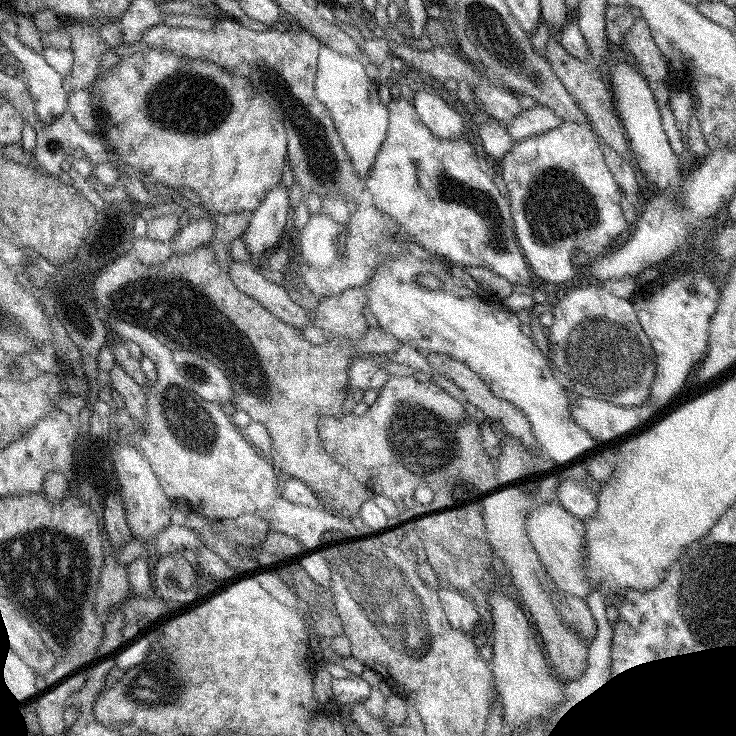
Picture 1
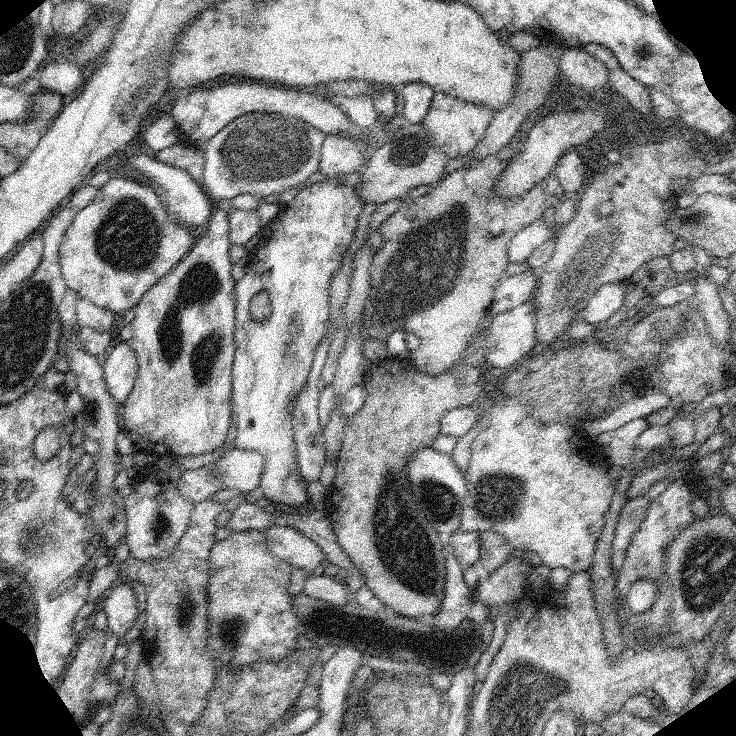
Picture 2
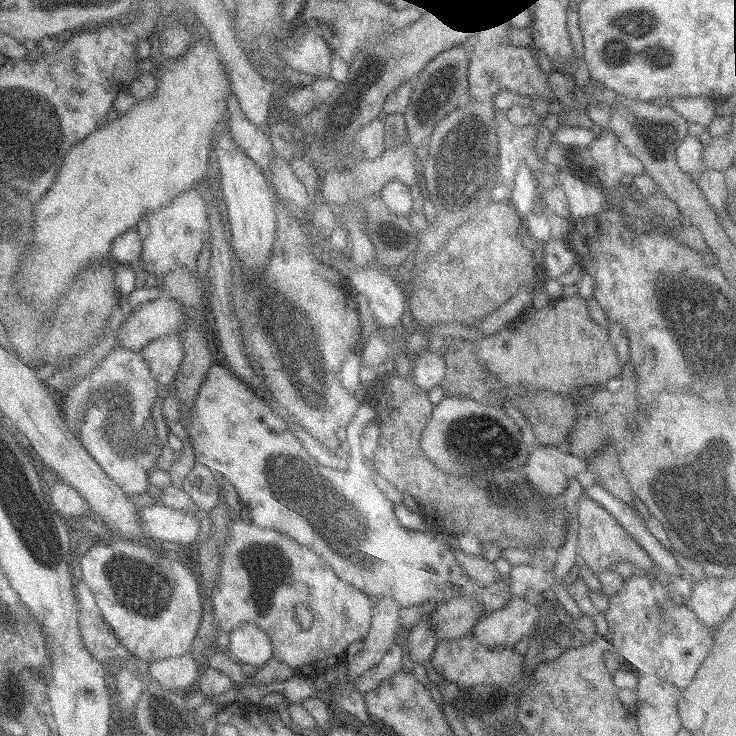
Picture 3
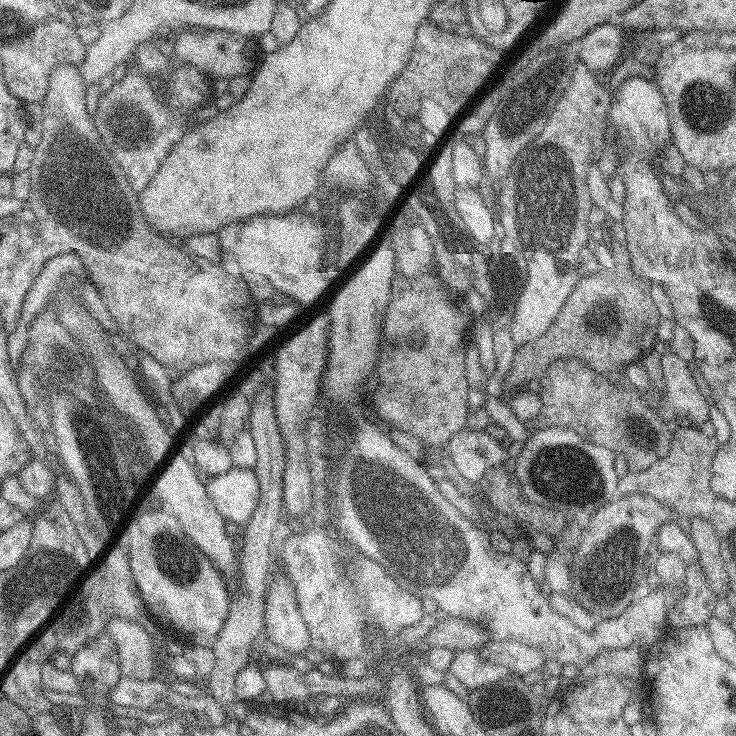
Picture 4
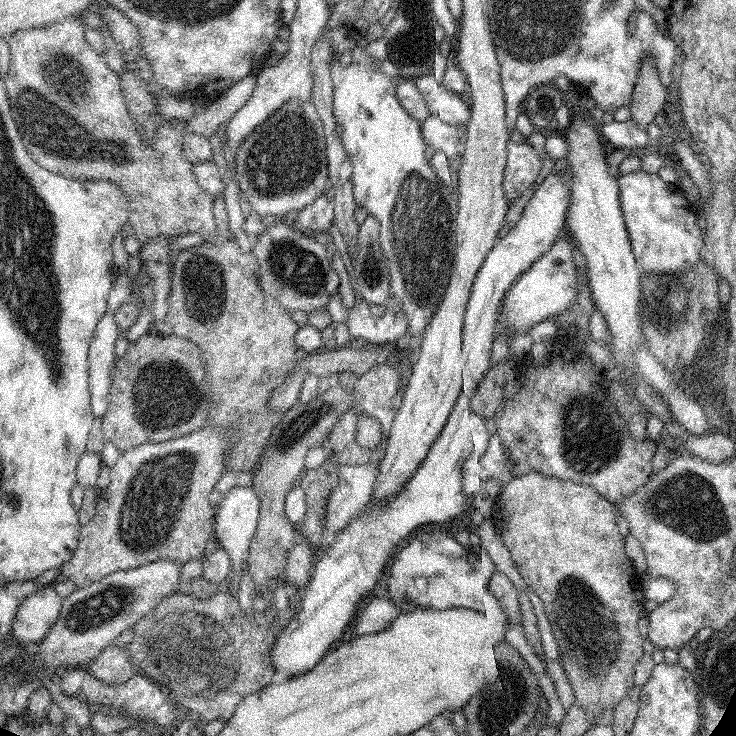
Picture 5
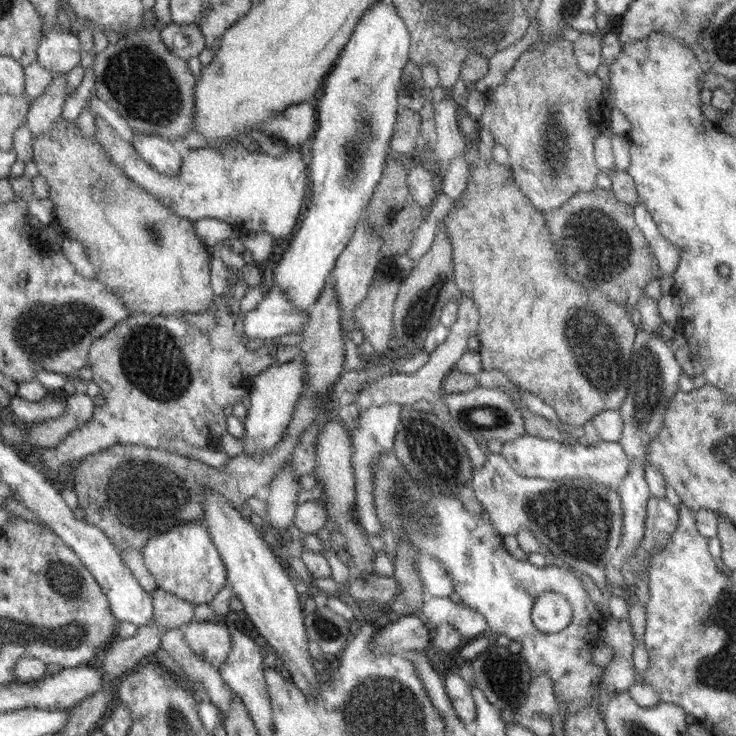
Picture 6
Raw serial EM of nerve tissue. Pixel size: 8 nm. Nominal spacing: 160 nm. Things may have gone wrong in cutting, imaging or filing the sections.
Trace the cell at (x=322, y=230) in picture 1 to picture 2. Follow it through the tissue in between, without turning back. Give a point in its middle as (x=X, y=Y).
(x=242, y=473)

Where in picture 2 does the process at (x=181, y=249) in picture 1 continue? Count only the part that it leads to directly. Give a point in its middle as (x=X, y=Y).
(x=289, y=545)

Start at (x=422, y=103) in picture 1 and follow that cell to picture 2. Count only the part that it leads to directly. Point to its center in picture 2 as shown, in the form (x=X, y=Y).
(x=121, y=369)

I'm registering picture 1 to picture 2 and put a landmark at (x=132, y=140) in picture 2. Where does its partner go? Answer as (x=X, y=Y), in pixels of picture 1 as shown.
(x=666, y=260)

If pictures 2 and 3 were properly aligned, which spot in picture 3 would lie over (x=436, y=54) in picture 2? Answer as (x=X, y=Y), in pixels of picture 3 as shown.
(x=109, y=201)

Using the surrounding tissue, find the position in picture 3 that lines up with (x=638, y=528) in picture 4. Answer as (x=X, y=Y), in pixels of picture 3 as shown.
(x=552, y=489)

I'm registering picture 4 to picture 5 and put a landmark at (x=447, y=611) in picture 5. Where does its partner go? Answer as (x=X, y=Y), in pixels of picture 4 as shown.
(x=255, y=212)

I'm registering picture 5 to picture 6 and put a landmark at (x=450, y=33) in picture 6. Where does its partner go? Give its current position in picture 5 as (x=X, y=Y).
(x=216, y=638)

